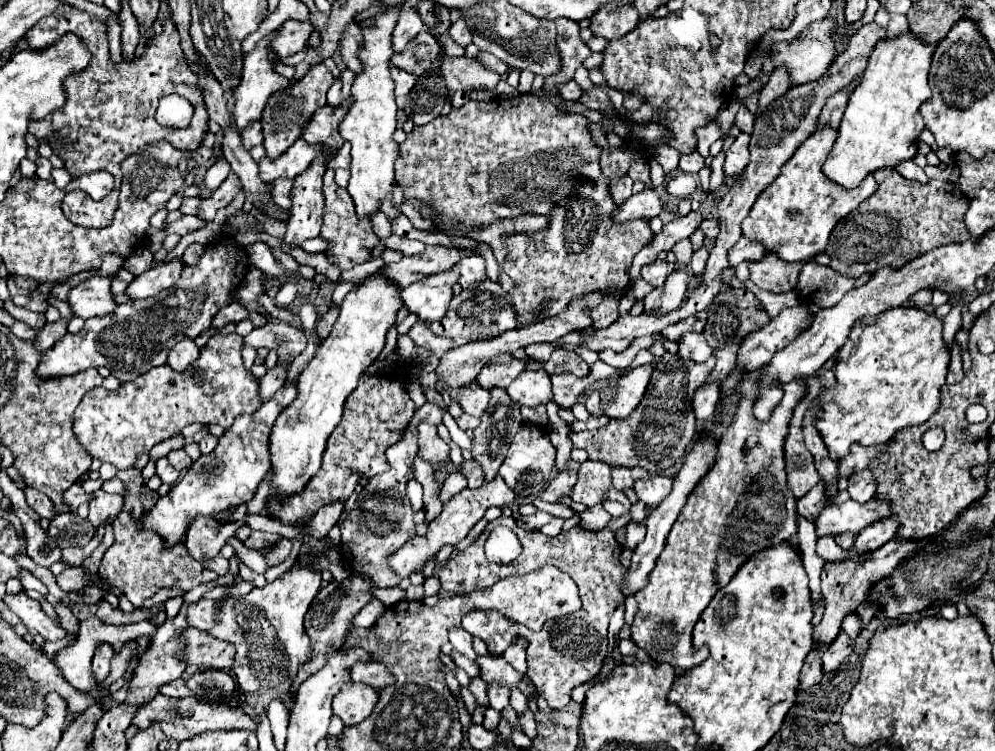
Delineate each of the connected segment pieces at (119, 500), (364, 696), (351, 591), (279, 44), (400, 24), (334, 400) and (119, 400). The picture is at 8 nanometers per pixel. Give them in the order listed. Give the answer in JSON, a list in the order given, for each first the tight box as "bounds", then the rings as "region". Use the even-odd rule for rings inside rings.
[{"bounds":[89,491,123,529],"region":[[[95,491],[95,499],[89,503],[91,511],[89,511],[89,521],[95,529],[99,529],[99,525],[109,525],[113,523],[113,519],[119,515],[121,507],[123,507],[123,497],[121,495],[111,495],[105,491]]]},{"bounds":[333,681,377,726],"region":[[[349,681],[333,697],[333,713],[345,726],[355,726],[371,715],[375,703],[377,703],[377,691],[371,685]]]},{"bounds":[291,573,373,691],"region":[[[353,573],[351,579],[345,579],[345,581],[331,581],[327,587],[323,587],[317,597],[313,599],[313,605],[309,607],[309,613],[305,615],[305,633],[309,633],[309,639],[311,639],[311,645],[313,645],[313,657],[309,657],[309,661],[305,665],[301,665],[297,677],[293,679],[291,683],[291,691],[295,691],[309,675],[313,675],[317,669],[321,669],[323,665],[323,659],[325,659],[325,651],[329,647],[341,647],[345,637],[347,637],[347,631],[349,631],[349,625],[351,625],[351,619],[359,613],[359,609],[363,609],[369,599],[373,599],[367,589],[373,589],[373,583],[369,579],[363,579],[359,573]]]},{"bounds":[273,21,315,57],"region":[[[285,21],[277,29],[277,37],[273,43],[273,49],[277,51],[279,57],[289,57],[305,49],[309,35],[315,31],[311,21]]]},{"bounds":[393,7,423,53],"region":[[[403,7],[401,15],[399,15],[399,21],[395,25],[395,31],[393,31],[393,51],[399,53],[403,51],[403,47],[423,29],[423,21],[419,17],[417,11],[413,11],[411,7]]]},{"bounds":[267,271,401,501],"region":[[[381,271],[345,295],[331,333],[317,347],[315,357],[299,375],[297,399],[287,405],[273,423],[269,435],[269,461],[273,477],[269,479],[271,489],[267,501],[273,497],[285,499],[301,493],[309,479],[321,469],[325,443],[341,421],[345,399],[357,387],[363,371],[383,351],[387,331],[397,323],[397,313],[401,307],[401,287],[389,281]]]},{"bounds":[73,333,263,469],"region":[[[215,333],[185,373],[163,365],[149,369],[135,381],[121,383],[115,391],[107,391],[105,387],[89,391],[75,409],[73,431],[79,443],[91,457],[111,463],[117,469],[129,469],[135,465],[139,453],[175,437],[189,423],[221,425],[227,429],[237,415],[255,413],[263,403],[259,397],[259,379],[251,377],[243,367],[241,345],[243,339],[237,333]]]}]

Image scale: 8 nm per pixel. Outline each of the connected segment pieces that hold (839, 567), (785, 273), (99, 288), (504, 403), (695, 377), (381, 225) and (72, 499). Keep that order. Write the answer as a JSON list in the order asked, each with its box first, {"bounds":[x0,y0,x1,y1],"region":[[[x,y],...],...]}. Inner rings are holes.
[{"bounds":[813,539,919,649],"region":[[[891,539],[889,543],[885,543],[881,549],[877,549],[871,557],[857,557],[851,561],[843,561],[843,563],[827,563],[823,567],[821,573],[821,589],[823,589],[823,597],[825,597],[825,613],[819,625],[813,627],[813,649],[827,649],[835,637],[841,631],[841,623],[845,619],[845,615],[853,613],[859,607],[859,597],[867,597],[869,589],[873,587],[875,581],[891,575],[895,571],[895,567],[911,555],[911,551],[919,551],[919,543],[915,541],[907,541],[907,543],[897,543],[897,539]]]},{"bounds":[749,253,801,293],"region":[[[769,253],[767,257],[763,257],[759,263],[749,265],[749,273],[751,273],[751,281],[765,291],[771,293],[787,293],[793,291],[797,287],[797,277],[801,265],[789,265],[785,261],[779,261],[777,255]]]},{"bounds":[67,275,117,319],"region":[[[93,275],[87,281],[81,281],[79,285],[71,287],[67,295],[69,309],[83,319],[111,313],[117,305],[113,301],[113,293],[109,291],[109,283],[109,277]]]},{"bounds":[471,387,523,481],"region":[[[491,387],[489,395],[491,395],[489,409],[485,409],[485,413],[481,415],[481,423],[473,431],[475,437],[471,439],[473,441],[471,453],[473,453],[473,459],[477,463],[481,463],[483,471],[485,471],[485,481],[491,481],[497,475],[497,471],[501,467],[501,461],[505,459],[505,453],[507,453],[517,429],[523,425],[523,419],[519,415],[519,405],[513,405],[513,401],[509,401],[509,395],[505,393],[505,389]]]},{"bounds":[571,353,715,475],"region":[[[669,353],[663,355],[653,367],[649,389],[641,405],[635,409],[635,413],[627,419],[611,419],[605,427],[595,431],[571,433],[573,447],[585,449],[589,453],[589,459],[605,461],[611,467],[639,465],[647,469],[651,475],[663,473],[667,467],[671,467],[677,459],[685,455],[687,443],[695,439],[697,421],[693,417],[691,401],[695,389],[705,383],[705,377],[711,373],[713,365],[715,365],[715,357],[709,357],[703,363],[693,363],[693,361],[683,361],[677,355],[669,355]]]},{"bounds":[370,212,392,239],"region":[[[377,212],[370,218],[374,233],[379,239],[386,239],[392,234],[392,224],[383,212]]]},{"bounds":[65,485,93,509],"region":[[[73,485],[69,491],[65,491],[65,503],[71,505],[71,509],[77,509],[81,503],[85,501],[91,501],[93,499],[93,493],[85,493],[81,485]]]}]

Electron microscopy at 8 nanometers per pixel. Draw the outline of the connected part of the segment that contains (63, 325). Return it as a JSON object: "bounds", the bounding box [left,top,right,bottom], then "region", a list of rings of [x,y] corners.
{"bounds":[35,317,67,351],"region":[[[59,317],[55,323],[47,323],[43,331],[37,333],[35,337],[35,345],[39,351],[47,351],[49,347],[53,347],[65,333],[67,333],[67,319]]]}

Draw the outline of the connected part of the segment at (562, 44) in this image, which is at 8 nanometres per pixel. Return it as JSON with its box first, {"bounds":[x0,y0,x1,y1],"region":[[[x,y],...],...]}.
{"bounds":[543,19,591,97],"region":[[[557,19],[557,47],[561,55],[561,73],[543,79],[543,91],[547,97],[559,97],[559,87],[565,85],[567,81],[573,79],[575,69],[591,55],[589,47],[581,41],[579,37],[579,23],[567,21],[567,19]]]}

